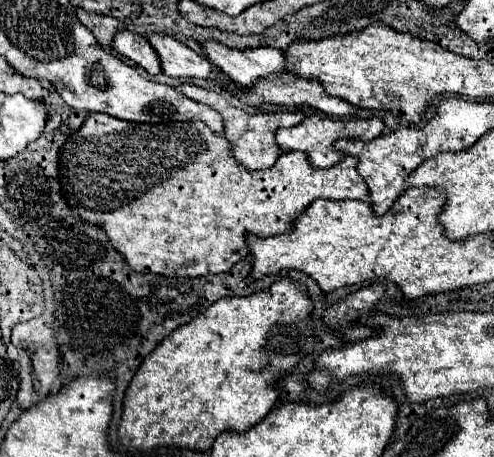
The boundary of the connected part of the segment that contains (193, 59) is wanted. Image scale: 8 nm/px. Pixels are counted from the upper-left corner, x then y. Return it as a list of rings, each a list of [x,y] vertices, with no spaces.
[[[153,33],[147,37],[153,49],[159,53],[163,73],[169,77],[193,77],[193,79],[213,79],[211,63],[197,55],[193,49],[175,41],[169,35]]]

